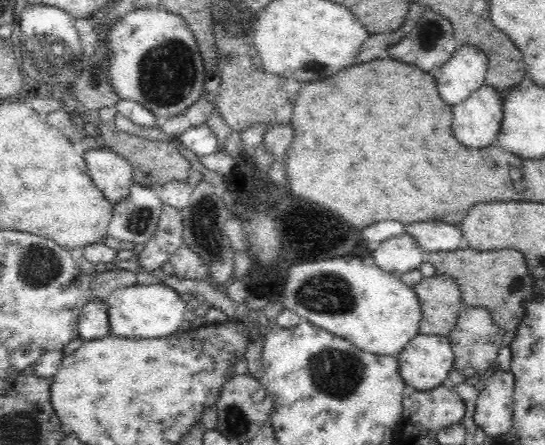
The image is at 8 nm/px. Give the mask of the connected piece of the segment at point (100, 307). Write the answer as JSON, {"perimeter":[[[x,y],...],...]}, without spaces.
{"perimeter":[[[90,296],[84,304],[77,324],[77,336],[86,341],[96,340],[110,334],[108,306],[103,300]]]}

